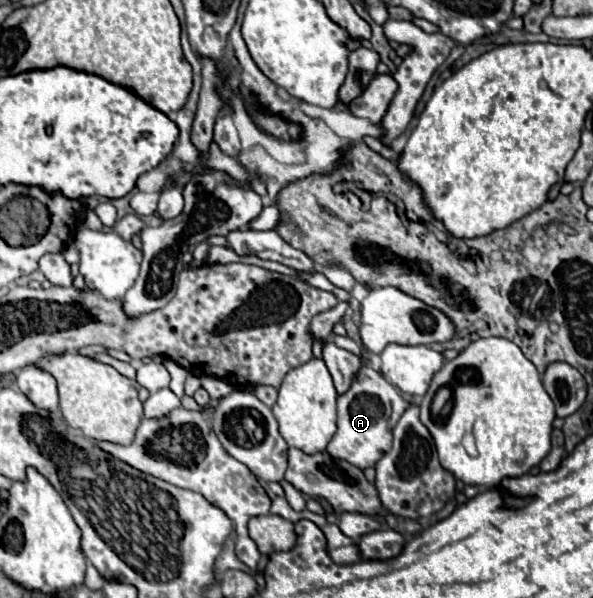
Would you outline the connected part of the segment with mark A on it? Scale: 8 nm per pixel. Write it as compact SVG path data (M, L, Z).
M362 366L348 392L338 396L338 430L326 450L332 458L348 460L360 470L374 466L382 458L382 454L390 450L392 428L406 408L408 402L402 400L400 392L388 380L384 380L382 374L378 374L370 366Z

